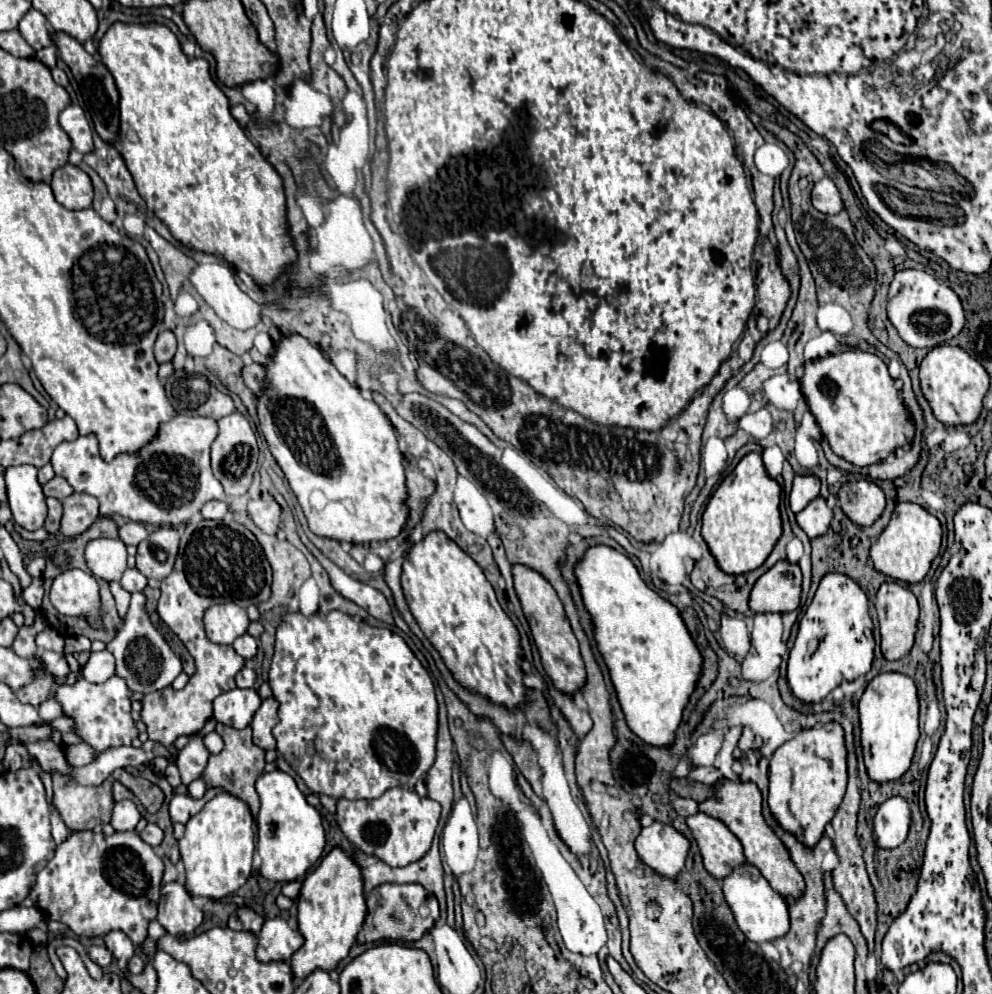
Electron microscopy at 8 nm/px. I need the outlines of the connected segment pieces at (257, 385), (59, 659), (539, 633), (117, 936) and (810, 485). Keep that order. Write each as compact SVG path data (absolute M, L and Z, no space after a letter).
M248 362L248 364L242 368L242 378L244 378L246 386L248 386L256 396L262 396L264 384L266 384L266 370L264 370L262 364Z
M42 652L40 658L44 660L48 672L50 672L58 682L62 682L62 680L66 678L66 674L70 672L64 654L58 654L58 652Z
M514 564L512 568L514 572L514 588L516 594L520 598L524 616L530 624L534 642L540 650L542 656L542 666L546 670L546 674L554 680L554 686L566 694L572 694L576 690L580 690L586 682L586 670L584 670L584 662L580 656L580 648L578 648L578 640L570 628L570 622L566 618L564 606L556 594L556 590L552 588L552 584L536 570L532 570L530 566L524 564Z
M110 930L110 932L106 932L102 938L104 938L106 948L108 948L108 950L114 954L114 958L118 960L118 966L122 968L122 972L128 974L128 972L126 972L126 964L128 964L128 960L130 960L132 954L134 954L134 946L132 946L132 942L128 940L128 936L126 936L124 932L120 932L120 930Z
M798 474L794 478L794 486L790 492L790 508L792 512L800 512L802 508L806 508L806 504L810 500L814 500L820 492L820 478L814 474Z

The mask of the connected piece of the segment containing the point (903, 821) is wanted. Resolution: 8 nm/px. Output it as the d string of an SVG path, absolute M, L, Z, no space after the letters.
M902 796L888 798L874 816L874 834L880 848L900 846L910 830L910 804Z

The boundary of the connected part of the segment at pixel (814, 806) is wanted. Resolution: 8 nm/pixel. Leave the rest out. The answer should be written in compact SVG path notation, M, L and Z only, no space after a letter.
M828 722L818 728L802 730L774 752L770 760L768 806L784 830L792 832L800 842L814 846L840 806L846 782L844 728L838 722Z

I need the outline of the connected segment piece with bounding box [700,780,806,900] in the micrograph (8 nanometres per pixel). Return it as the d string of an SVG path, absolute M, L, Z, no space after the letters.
M722 780L718 784L718 792L714 798L704 800L700 804L700 812L718 818L732 830L732 834L742 842L744 846L744 856L748 864L756 866L762 876L770 882L770 886L780 892L786 900L798 900L804 896L804 876L796 868L790 852L786 850L784 842L778 838L778 834L766 824L762 816L762 794L758 792L756 784L752 782L732 782L732 780Z

